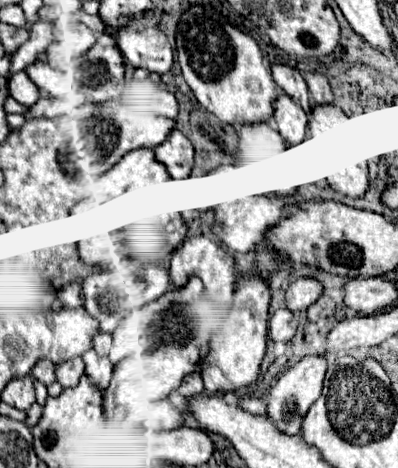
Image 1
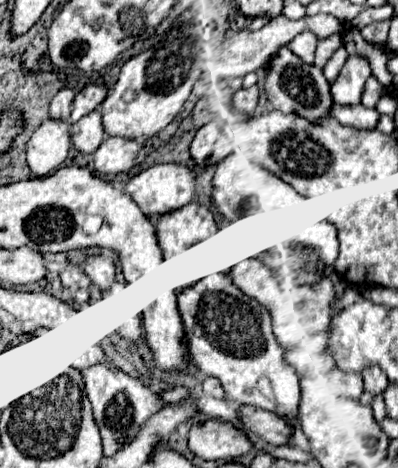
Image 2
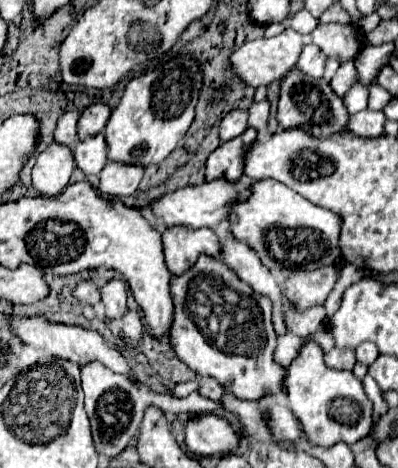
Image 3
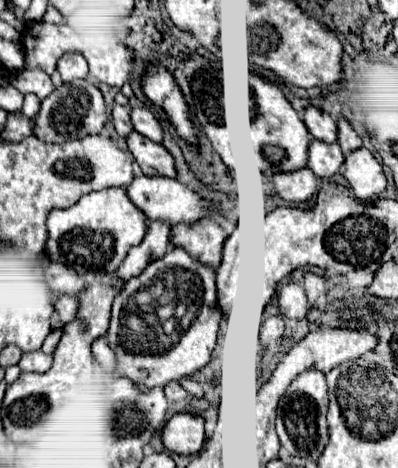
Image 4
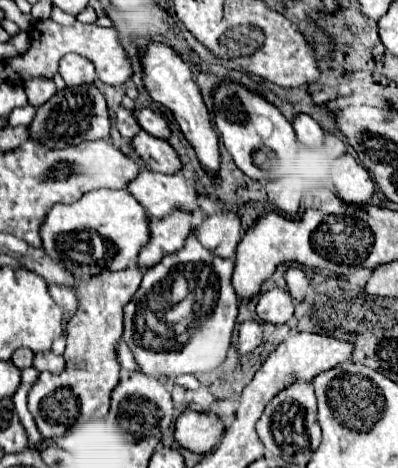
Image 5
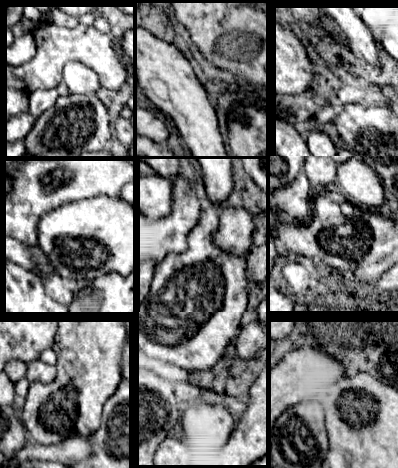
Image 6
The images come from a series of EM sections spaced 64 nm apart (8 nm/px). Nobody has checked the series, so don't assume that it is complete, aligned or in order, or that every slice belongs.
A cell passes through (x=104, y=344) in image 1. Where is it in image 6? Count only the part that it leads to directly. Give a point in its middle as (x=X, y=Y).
(x=55, y=288)

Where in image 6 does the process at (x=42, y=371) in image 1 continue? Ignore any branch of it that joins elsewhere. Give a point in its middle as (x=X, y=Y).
(x=15, y=368)

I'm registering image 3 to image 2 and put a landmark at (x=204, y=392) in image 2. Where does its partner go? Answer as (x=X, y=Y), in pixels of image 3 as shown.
(x=202, y=389)

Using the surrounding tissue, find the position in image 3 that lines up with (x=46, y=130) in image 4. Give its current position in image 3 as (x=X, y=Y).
(x=346, y=130)

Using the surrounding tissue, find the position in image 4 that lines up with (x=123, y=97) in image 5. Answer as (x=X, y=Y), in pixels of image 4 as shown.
(x=112, y=98)

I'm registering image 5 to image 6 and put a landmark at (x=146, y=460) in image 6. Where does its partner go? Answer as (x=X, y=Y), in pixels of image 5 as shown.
(x=141, y=464)

